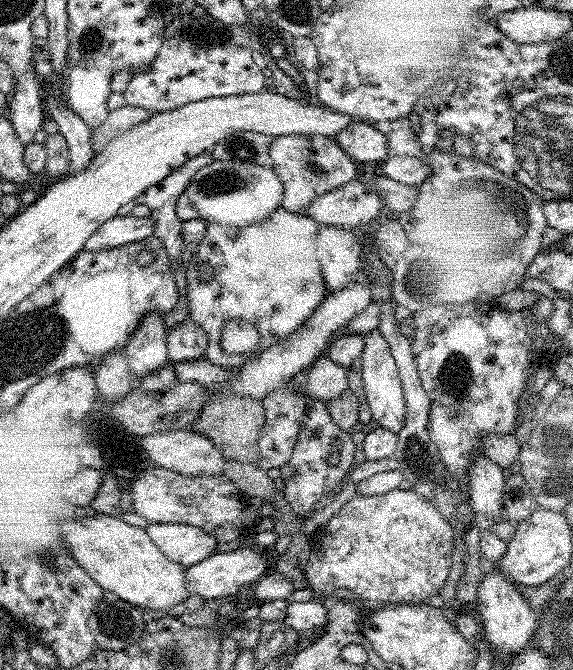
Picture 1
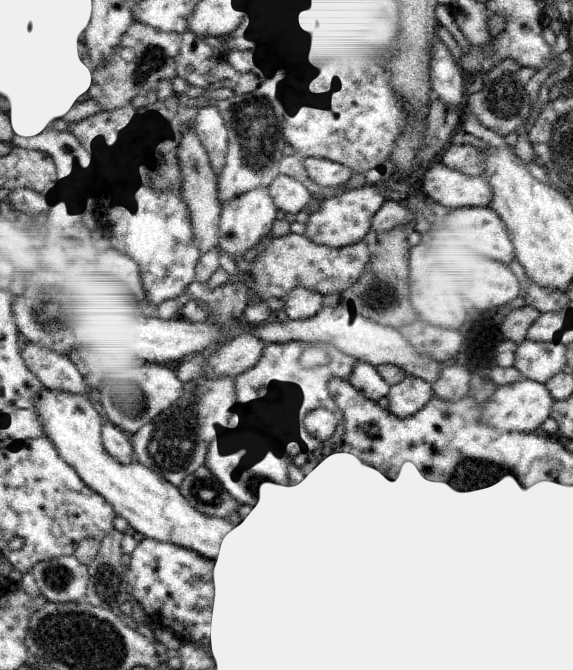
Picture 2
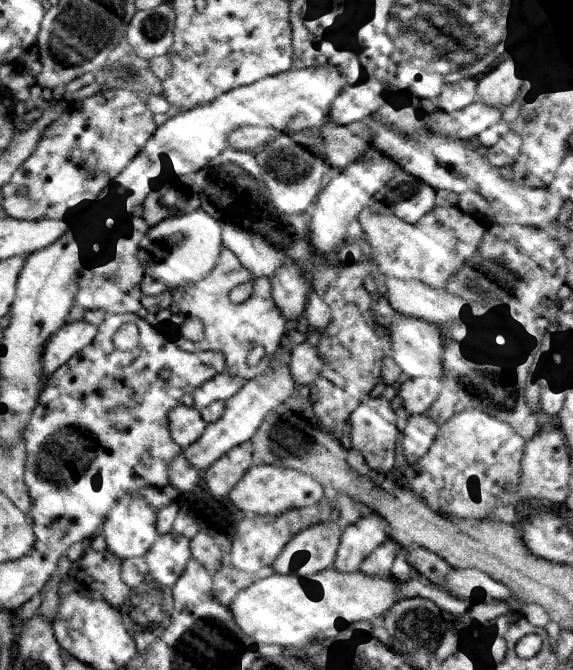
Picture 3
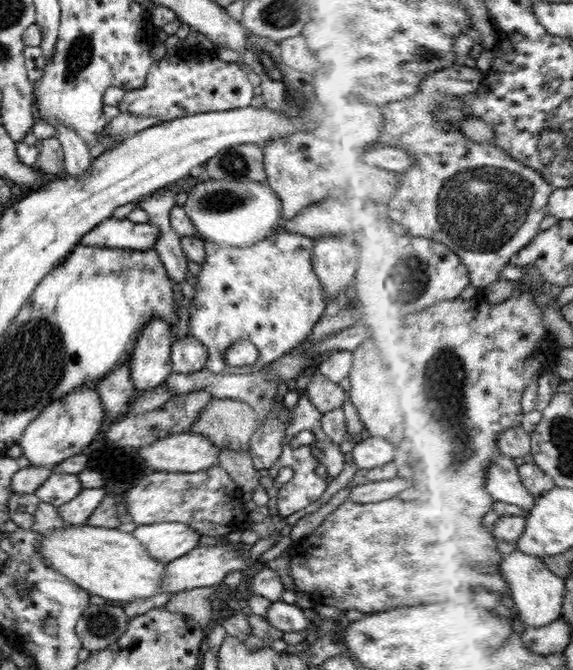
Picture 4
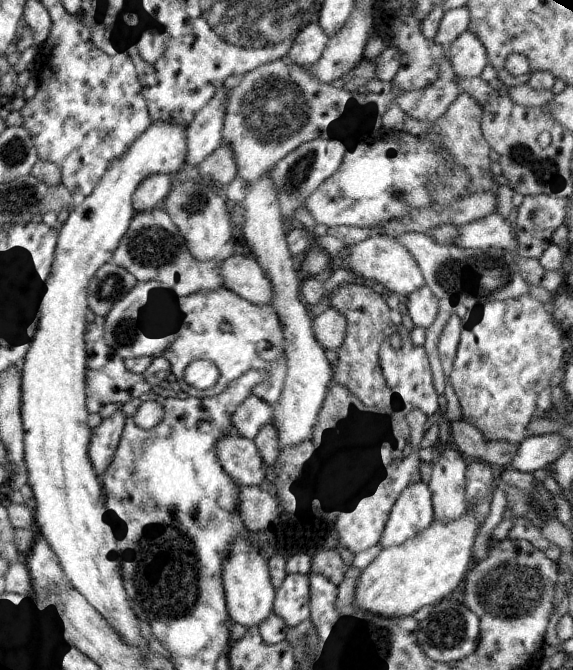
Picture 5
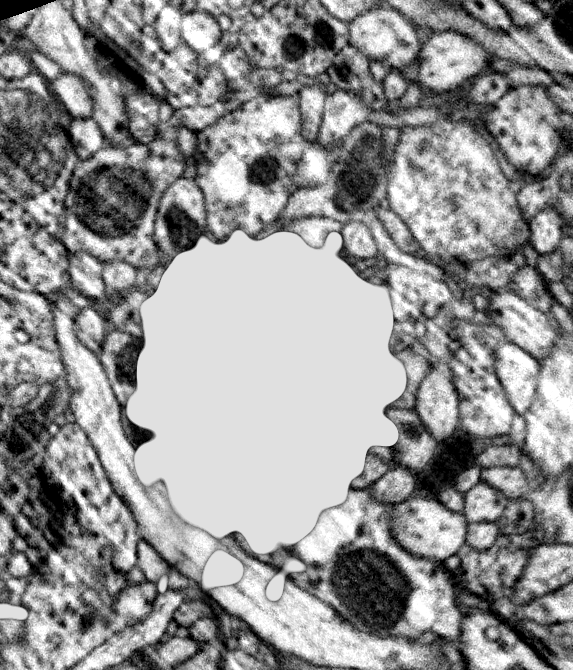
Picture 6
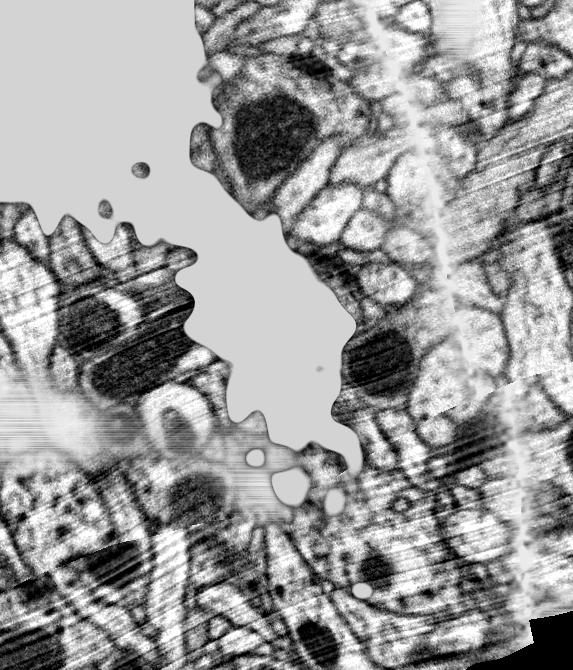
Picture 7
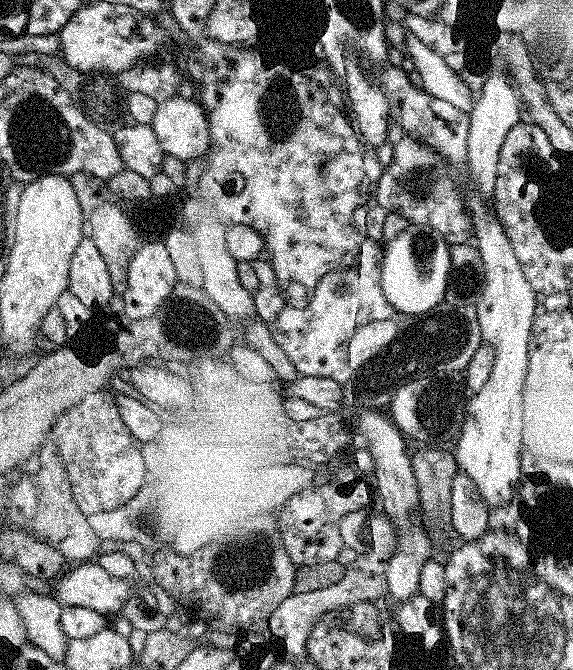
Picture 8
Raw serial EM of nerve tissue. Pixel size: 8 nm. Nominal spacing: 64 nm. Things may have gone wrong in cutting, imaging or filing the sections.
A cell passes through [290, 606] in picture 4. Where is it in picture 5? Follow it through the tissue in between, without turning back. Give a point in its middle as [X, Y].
[533, 453]

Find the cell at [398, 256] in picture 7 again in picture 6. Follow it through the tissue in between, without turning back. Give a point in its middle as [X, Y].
[404, 239]

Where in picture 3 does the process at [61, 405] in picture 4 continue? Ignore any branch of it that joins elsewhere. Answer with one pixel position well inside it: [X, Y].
[129, 527]

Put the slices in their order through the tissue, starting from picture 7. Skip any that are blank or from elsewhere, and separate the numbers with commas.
7, 8, 3, 2, 5, 6, 1, 4

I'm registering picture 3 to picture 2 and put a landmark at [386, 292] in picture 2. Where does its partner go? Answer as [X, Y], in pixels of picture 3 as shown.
[287, 443]

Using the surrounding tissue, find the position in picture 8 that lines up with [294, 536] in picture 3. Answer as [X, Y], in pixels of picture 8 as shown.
[106, 269]

